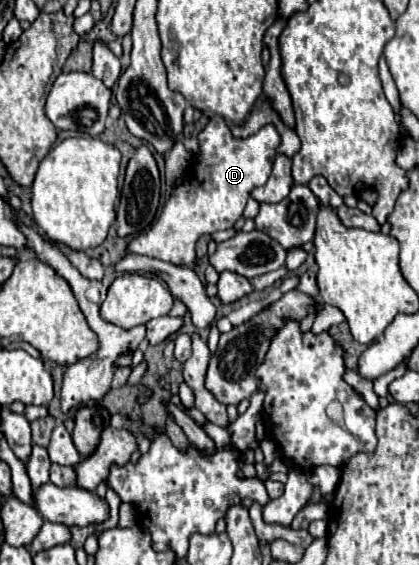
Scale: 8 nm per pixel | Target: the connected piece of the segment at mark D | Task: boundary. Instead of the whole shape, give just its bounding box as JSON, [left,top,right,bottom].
[127,116,281,266]

